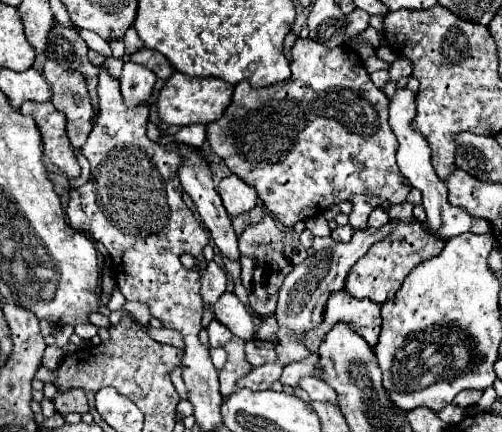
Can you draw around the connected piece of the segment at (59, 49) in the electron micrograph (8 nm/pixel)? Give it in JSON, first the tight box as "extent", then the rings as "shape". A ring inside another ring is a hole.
{"extent":[45,25,99,113],"shape":[[[53,25],[51,27],[49,47],[45,51],[47,59],[57,61],[65,69],[77,69],[85,75],[87,89],[91,93],[95,113],[97,113],[97,91],[95,91],[95,87],[97,87],[99,69],[95,65],[91,65],[91,61],[87,59],[87,51],[89,51],[89,47],[79,37],[75,27],[63,27],[63,25]]]}

